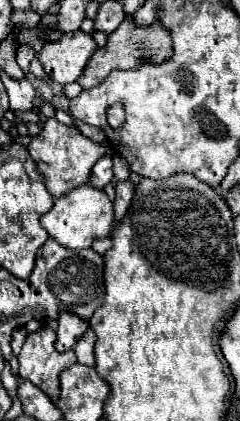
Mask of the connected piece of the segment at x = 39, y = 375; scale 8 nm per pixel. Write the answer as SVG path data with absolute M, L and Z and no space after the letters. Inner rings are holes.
M42 326L40 330L26 336L26 342L18 356L20 378L30 380L44 394L48 394L52 402L58 400L60 372L76 362L74 352L72 350L58 352L54 348L54 340L56 340L56 332L48 326Z

